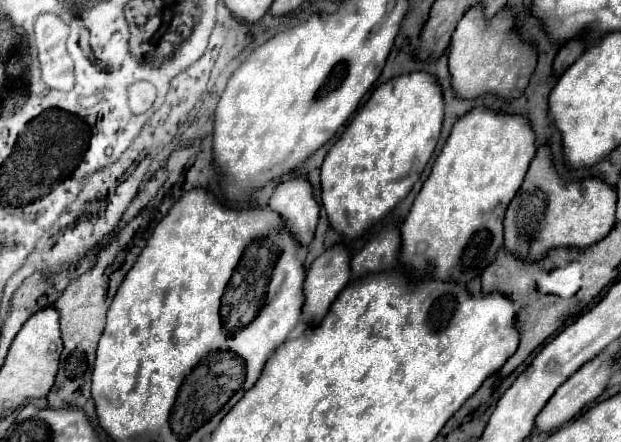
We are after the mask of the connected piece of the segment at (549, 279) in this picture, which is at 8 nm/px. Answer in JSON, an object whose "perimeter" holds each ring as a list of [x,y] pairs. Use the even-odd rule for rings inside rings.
{"perimeter":[[[567,265],[565,269],[551,269],[547,275],[537,279],[537,293],[553,293],[571,297],[581,287],[581,273],[577,265]]]}

